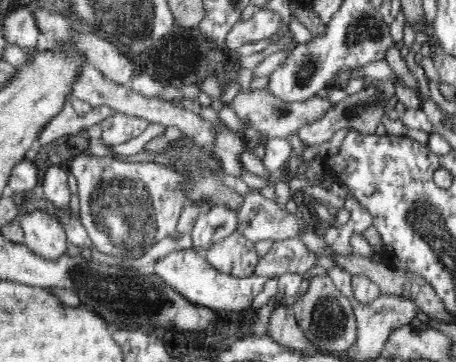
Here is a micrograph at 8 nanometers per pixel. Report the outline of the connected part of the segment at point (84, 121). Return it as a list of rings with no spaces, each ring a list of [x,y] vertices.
[[[72,94],[67,96],[67,100],[63,104],[63,110],[55,118],[51,118],[45,124],[45,128],[41,130],[41,134],[37,138],[40,146],[49,144],[53,140],[61,138],[61,136],[75,135],[79,131],[84,131],[88,126],[93,126],[95,123],[99,124],[105,118],[108,118],[109,115],[115,113],[115,110],[108,106],[99,106],[92,107],[84,115],[79,115],[70,102],[71,96]]]

